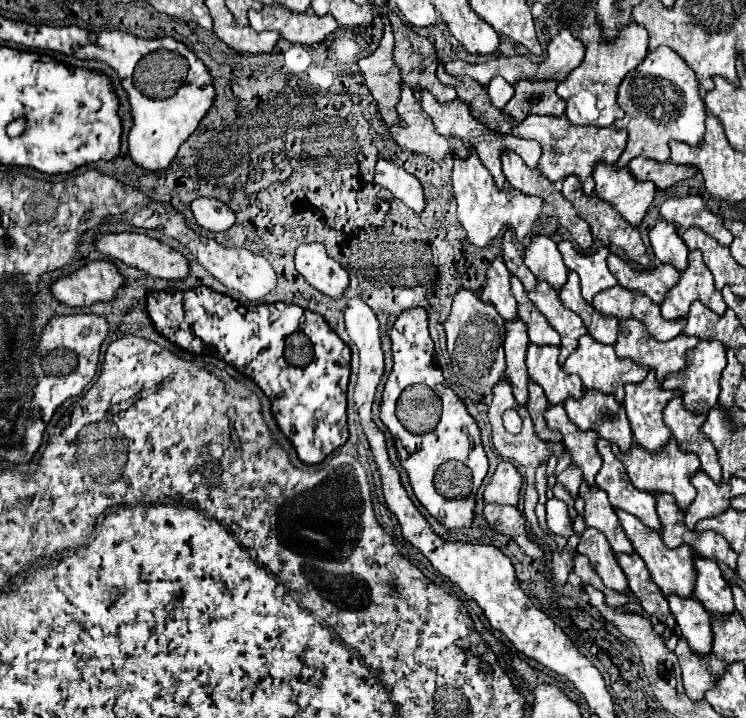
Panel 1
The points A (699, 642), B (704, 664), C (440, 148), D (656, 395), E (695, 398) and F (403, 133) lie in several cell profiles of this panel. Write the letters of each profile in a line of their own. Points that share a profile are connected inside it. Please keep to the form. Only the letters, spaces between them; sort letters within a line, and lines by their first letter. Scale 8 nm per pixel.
A
B
C F
D
E

